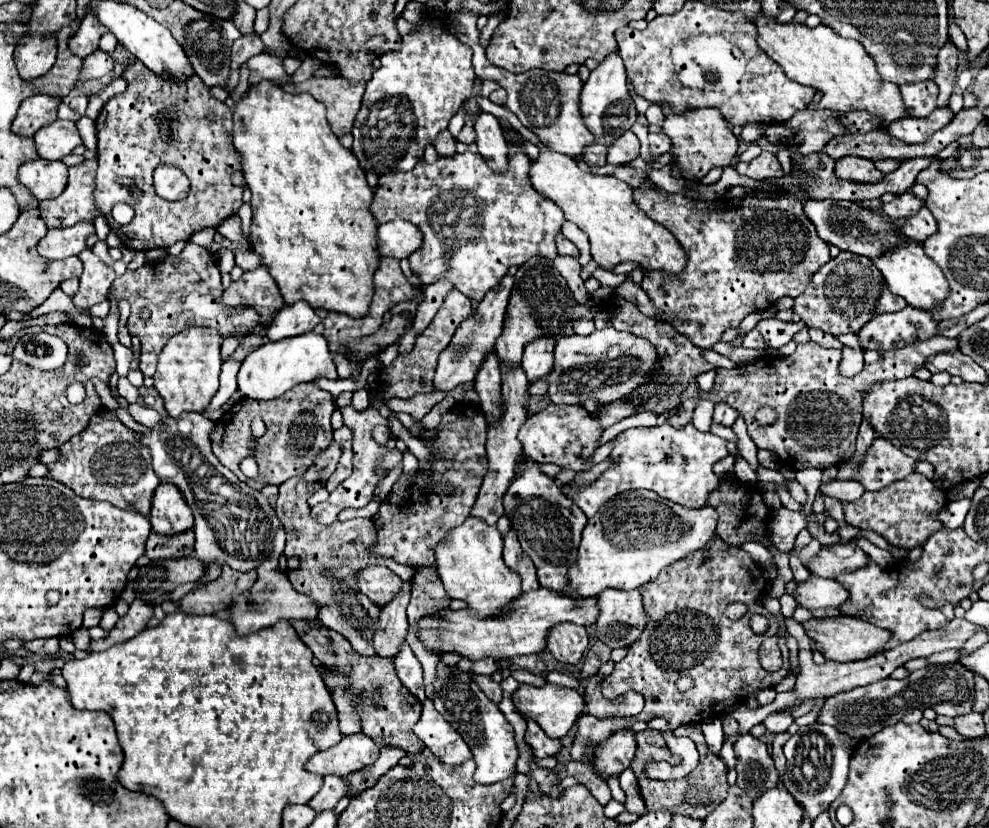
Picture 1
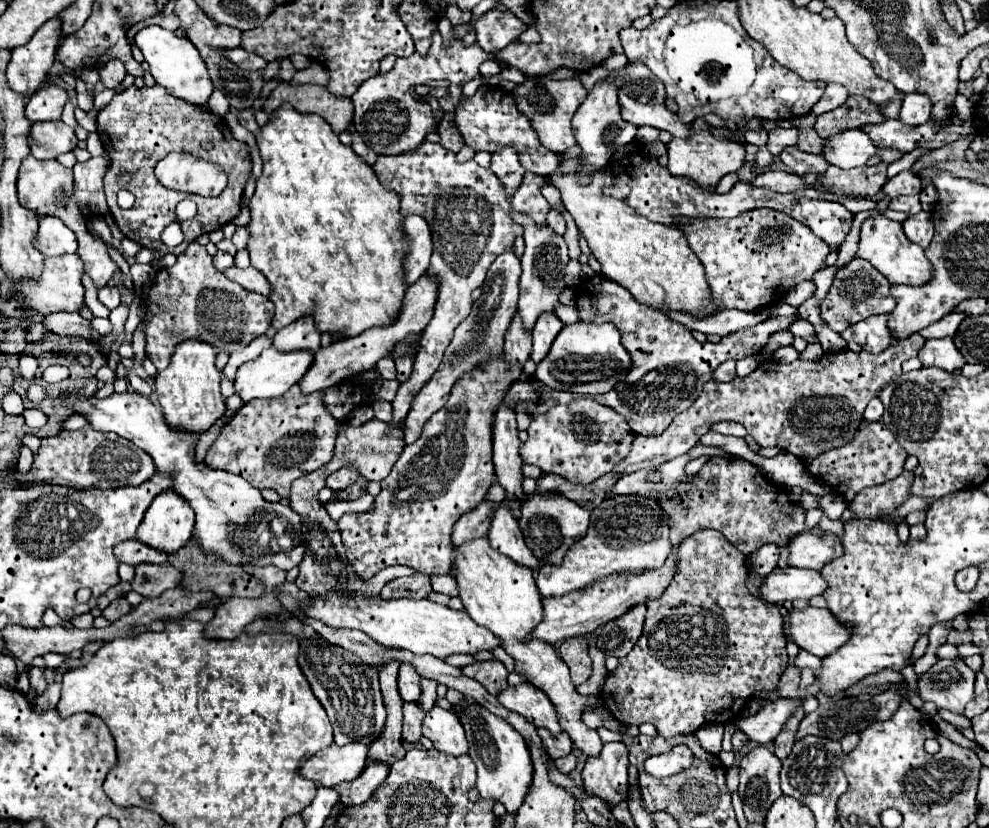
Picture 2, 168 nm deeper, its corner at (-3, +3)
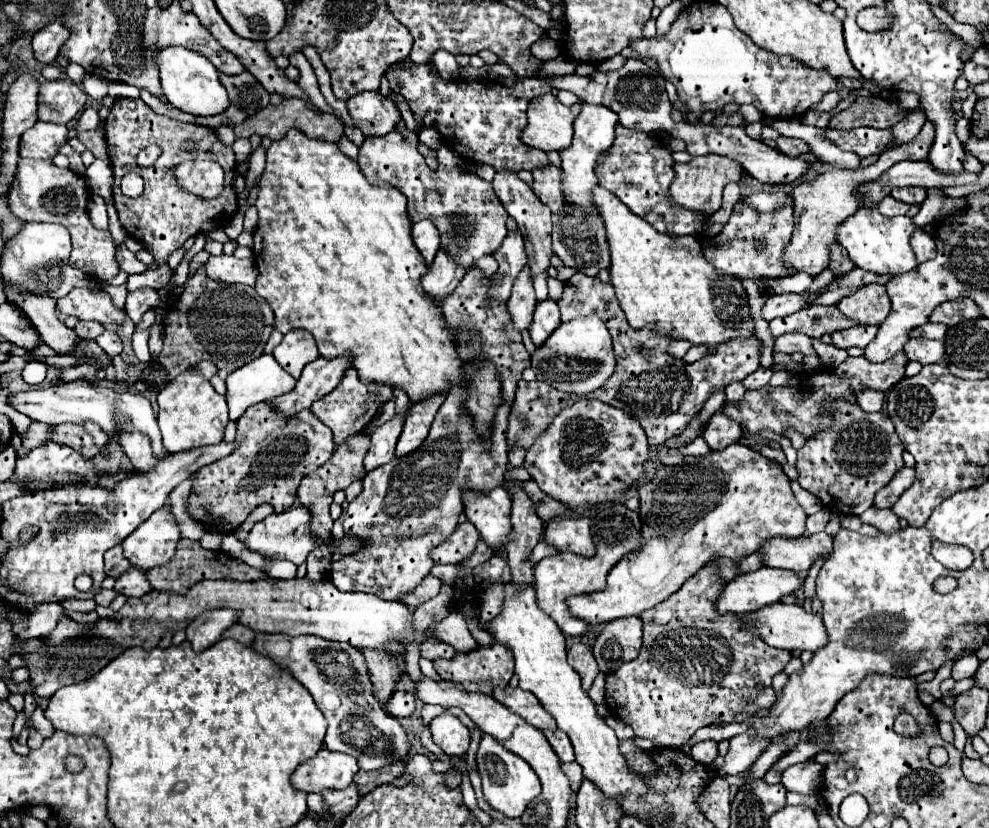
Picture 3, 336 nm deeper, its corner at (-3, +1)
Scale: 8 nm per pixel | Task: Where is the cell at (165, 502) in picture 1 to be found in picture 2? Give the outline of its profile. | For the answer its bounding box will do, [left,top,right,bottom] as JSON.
[136,489,192,553]

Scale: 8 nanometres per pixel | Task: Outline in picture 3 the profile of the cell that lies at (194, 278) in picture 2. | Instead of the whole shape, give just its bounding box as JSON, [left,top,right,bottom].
[158,267,274,381]

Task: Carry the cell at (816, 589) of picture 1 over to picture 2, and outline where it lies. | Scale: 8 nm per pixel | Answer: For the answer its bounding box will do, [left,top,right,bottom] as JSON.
[760,567,828,603]

